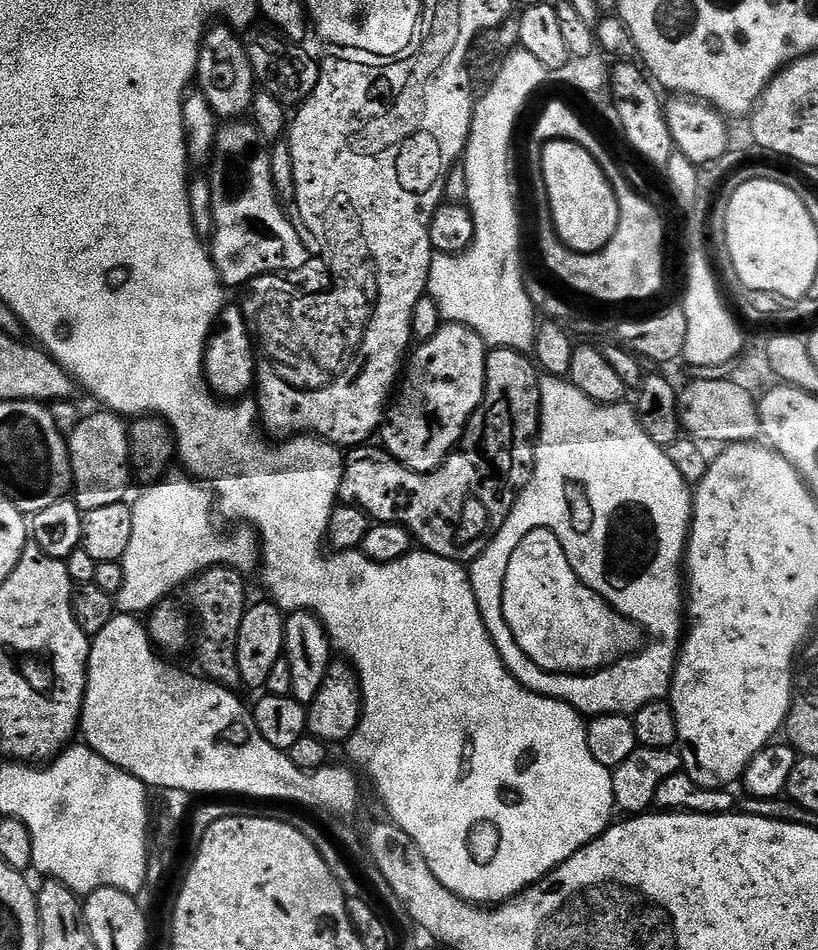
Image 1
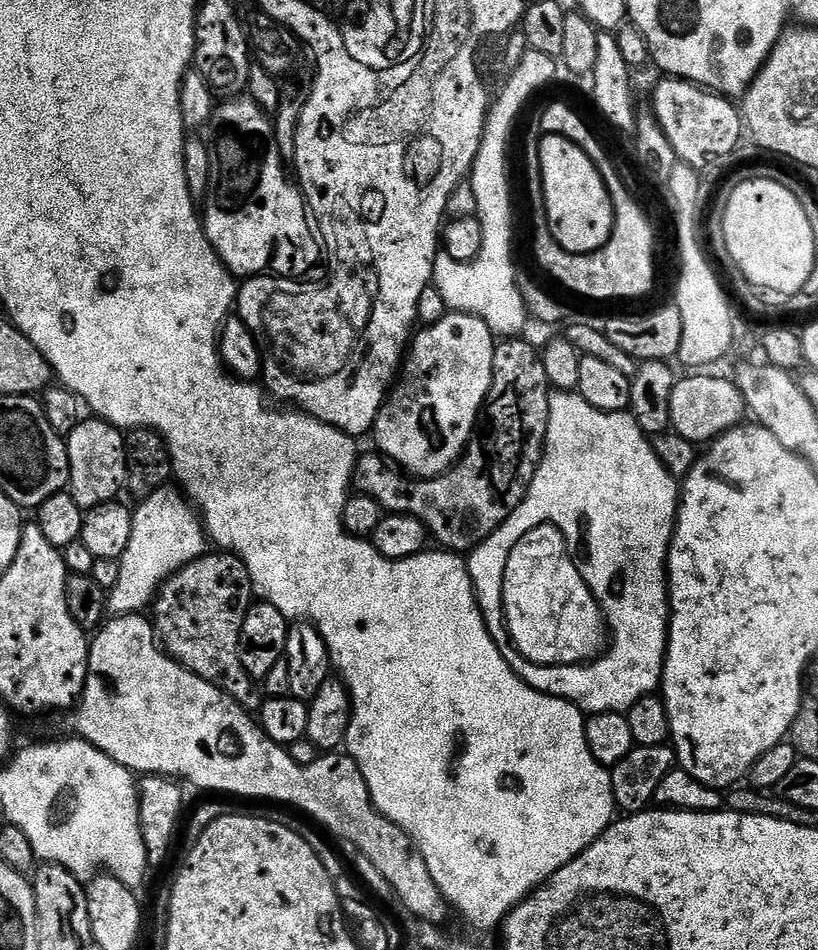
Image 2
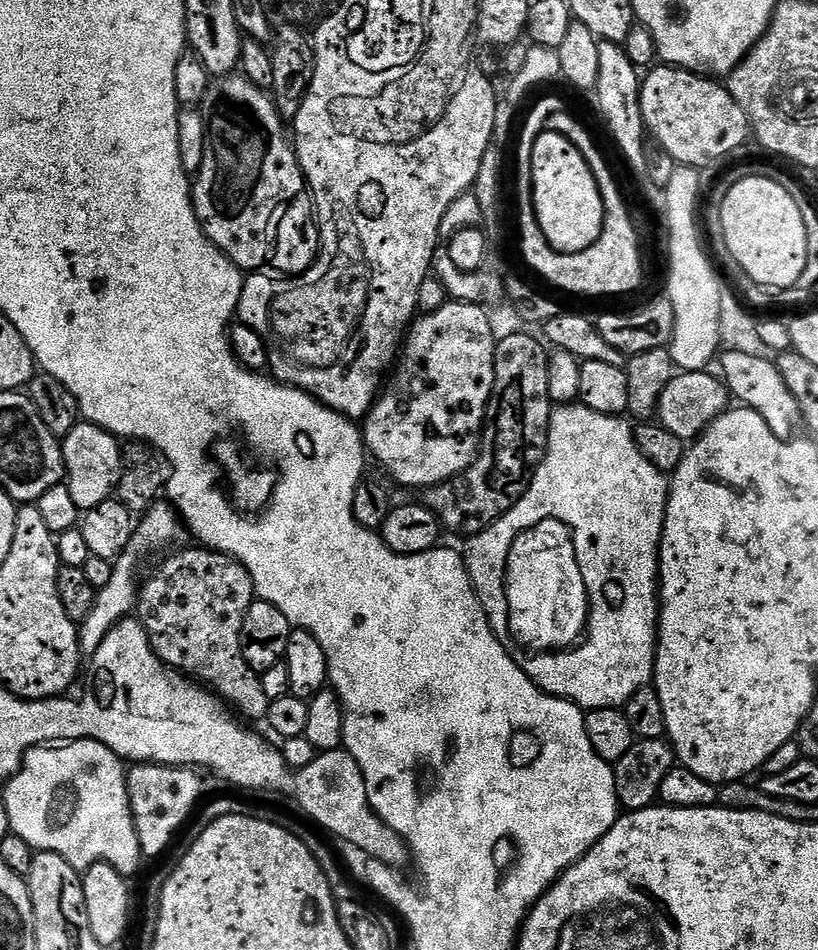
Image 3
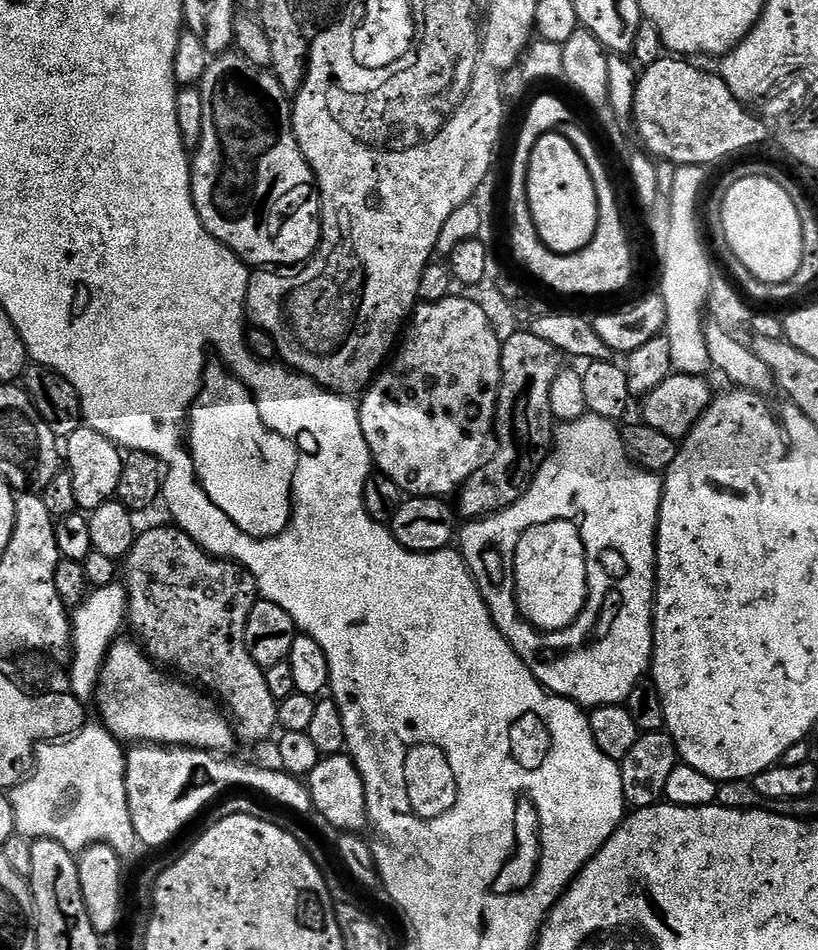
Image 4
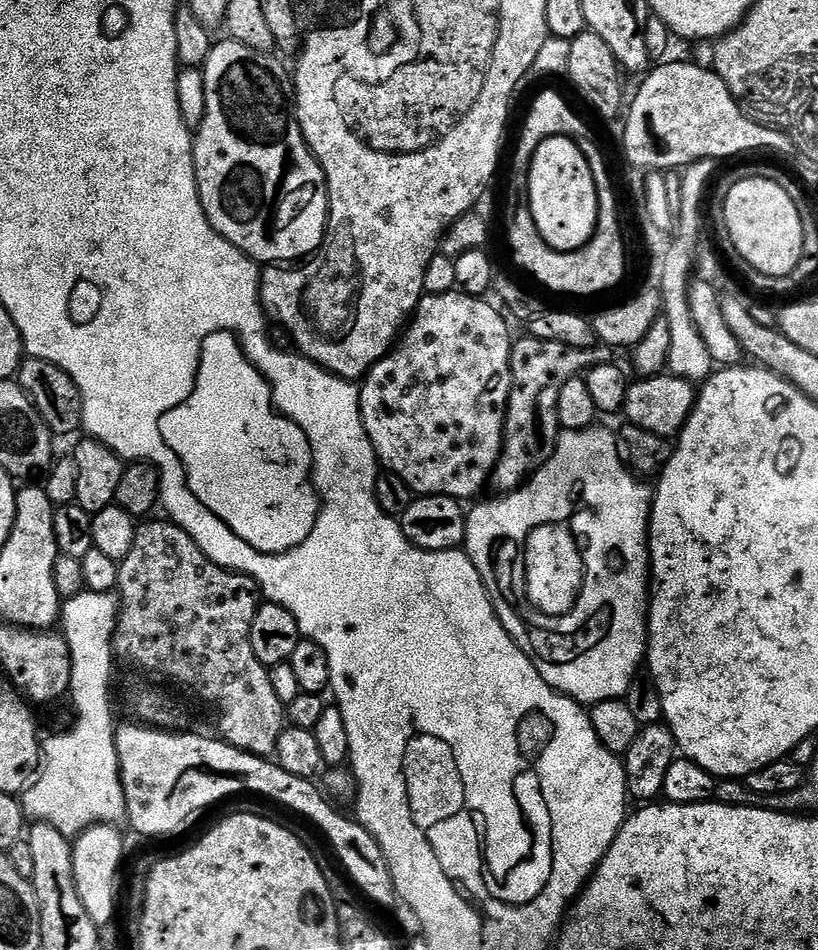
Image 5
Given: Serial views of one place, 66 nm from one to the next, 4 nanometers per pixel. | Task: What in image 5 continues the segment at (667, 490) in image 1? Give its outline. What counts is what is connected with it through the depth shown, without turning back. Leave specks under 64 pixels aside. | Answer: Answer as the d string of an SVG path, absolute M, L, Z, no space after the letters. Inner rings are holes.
M600 427L583 428L577 432L561 431L560 437L556 439L556 448L553 450L551 458L537 472L533 472L531 477L525 480L520 487L515 488L513 492L505 492L492 498L496 500L481 499L479 502L476 502L481 502L481 504L473 503L471 505L473 508L469 507L466 512L464 542L462 545L463 551L467 552L470 562L474 562L474 566L486 586L488 597L494 606L497 618L500 619L502 626L510 634L510 638L514 638L516 645L532 659L534 670L538 670L538 674L542 674L544 683L550 685L561 696L568 696L570 699L576 701L576 703L585 706L601 704L607 700L618 700L626 695L630 690L630 682L641 671L642 665L645 663L648 650L648 602L650 599L648 519L652 517L652 497L654 492L649 485L648 488L644 485L647 483L641 482L633 473L629 472L627 464L622 462L622 458L618 454L615 435L611 431L608 433L606 429ZM571 516L570 529L579 541L584 558L584 584L581 586L580 596L577 598L576 605L568 613L555 618L536 614L533 615L533 620L523 620L524 612L520 607L525 607L528 599L527 584L524 578L524 546L528 535L536 527L541 527L544 524L568 522Z

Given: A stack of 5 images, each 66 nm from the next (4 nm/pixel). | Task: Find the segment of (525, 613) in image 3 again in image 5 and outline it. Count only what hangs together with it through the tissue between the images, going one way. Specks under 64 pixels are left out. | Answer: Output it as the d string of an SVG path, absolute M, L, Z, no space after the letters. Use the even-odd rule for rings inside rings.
M561 523L536 527L524 546L524 578L527 584L527 601L544 616L558 617L576 605L584 584L584 558L579 541L569 527Z

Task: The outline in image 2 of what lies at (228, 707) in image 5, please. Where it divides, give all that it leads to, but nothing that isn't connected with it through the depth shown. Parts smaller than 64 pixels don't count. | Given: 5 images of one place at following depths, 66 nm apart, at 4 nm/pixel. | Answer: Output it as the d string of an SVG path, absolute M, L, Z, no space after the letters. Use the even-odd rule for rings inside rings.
M223 550L209 551L185 568L179 568L169 580L161 584L154 601L154 632L164 651L186 670L218 686L230 694L230 698L234 698L237 704L249 710L259 709L262 688L254 677L246 674L246 666L242 666L242 658L238 658L238 638L242 634L242 622L253 603L252 579L248 576L246 566L234 553Z

